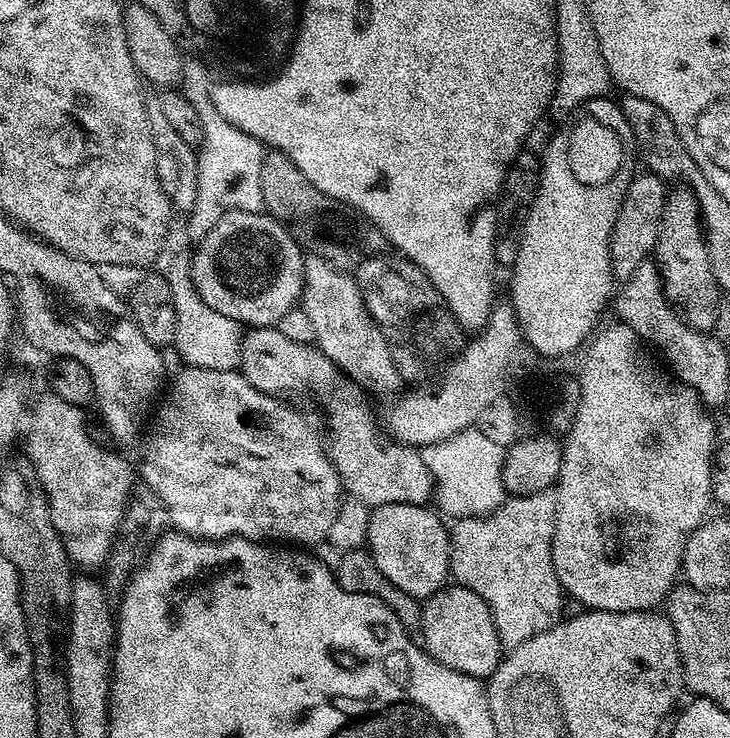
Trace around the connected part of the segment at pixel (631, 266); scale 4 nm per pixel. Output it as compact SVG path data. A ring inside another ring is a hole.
M651 174L640 175L633 175L612 231L612 274L620 282L629 280L634 270L638 270L638 266L642 266L653 255L662 222L666 199L665 181Z

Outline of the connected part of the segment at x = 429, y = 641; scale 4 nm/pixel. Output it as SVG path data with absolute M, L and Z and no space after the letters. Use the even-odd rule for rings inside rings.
M445 586L423 601L422 611L423 647L429 656L433 656L442 666L467 676L491 676L492 671L501 662L502 649L494 618L486 602L482 602L482 598L474 594L474 590Z

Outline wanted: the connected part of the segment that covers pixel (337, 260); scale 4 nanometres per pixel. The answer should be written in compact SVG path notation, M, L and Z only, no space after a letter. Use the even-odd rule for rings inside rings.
M265 151L262 158L262 198L263 211L283 224L311 255L326 258L330 266L355 270L363 260L379 257L385 251L386 241L378 226L322 194L322 190L318 190L318 186L314 186L314 182L310 182L310 178L306 178L306 174L286 158L286 154Z

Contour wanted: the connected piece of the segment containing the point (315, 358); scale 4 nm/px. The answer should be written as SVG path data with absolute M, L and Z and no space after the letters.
M274 326L266 328L249 327L240 337L240 367L241 376L254 386L254 390L265 392L268 396L287 397L287 392L313 392L320 399L324 412L328 415L328 432L326 428L326 447L336 472L340 475L343 491L351 499L360 500L369 509L383 504L423 504L427 505L433 499L434 489L432 475L426 470L426 462L422 462L419 451L409 444L397 444L382 431L381 425L372 421L372 408L364 404L365 393L359 387L353 386L348 377L343 375L326 354L317 348L315 343L303 344L285 338Z

